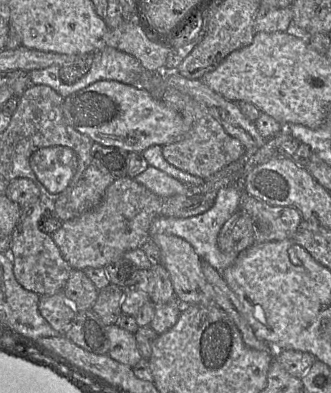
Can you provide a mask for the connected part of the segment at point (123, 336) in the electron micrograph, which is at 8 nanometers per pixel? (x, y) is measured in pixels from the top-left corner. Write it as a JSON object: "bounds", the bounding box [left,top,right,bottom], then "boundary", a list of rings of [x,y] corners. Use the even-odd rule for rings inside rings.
{"bounds":[108,324,142,367],"boundary":[[[114,324],[108,326],[110,349],[108,355],[133,367],[142,359],[135,334]]]}

